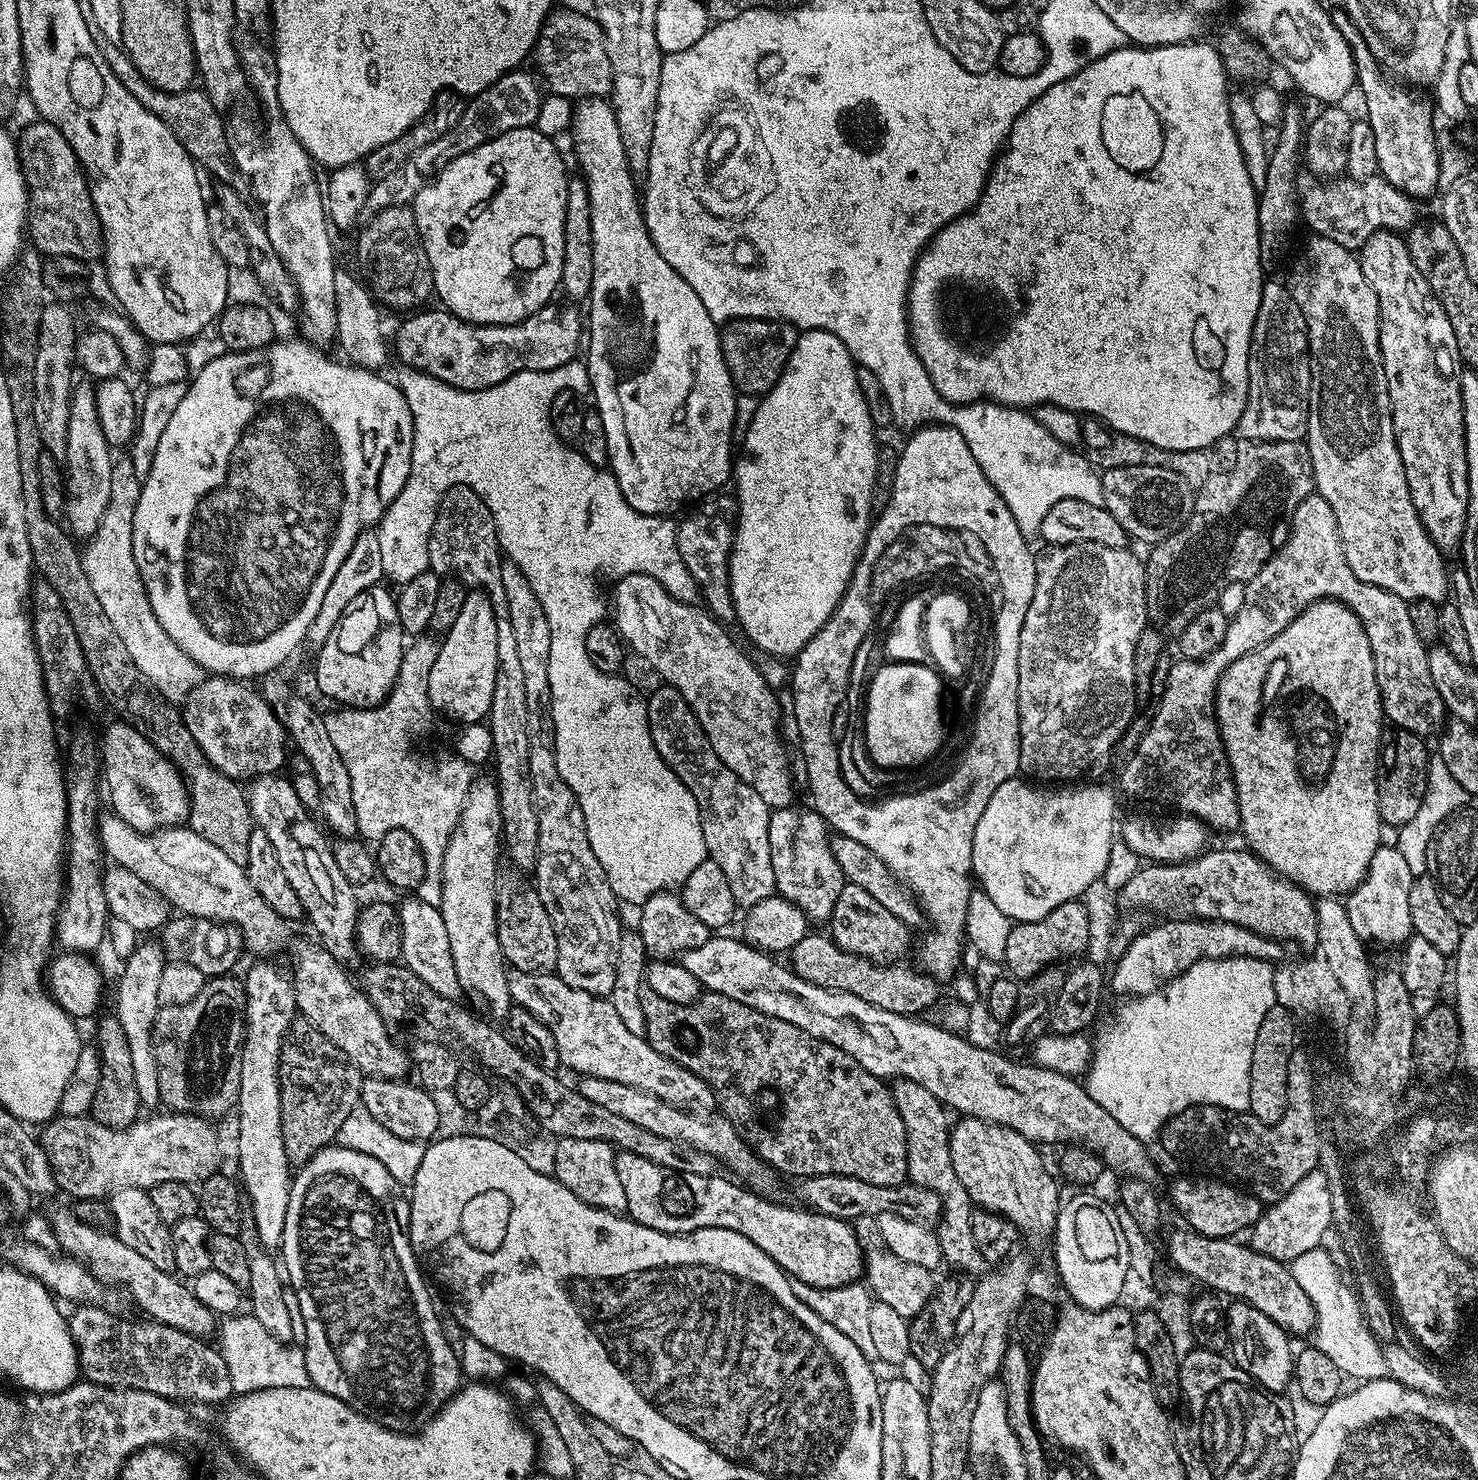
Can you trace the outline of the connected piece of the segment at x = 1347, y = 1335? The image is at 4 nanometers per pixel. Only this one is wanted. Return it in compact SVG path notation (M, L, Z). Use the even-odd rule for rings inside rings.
M1321 1246L1314 1250L1306 1250L1297 1260L1291 1261L1290 1267L1298 1286L1306 1290L1306 1298L1316 1311L1314 1327L1314 1347L1322 1350L1334 1366L1353 1381L1383 1380L1388 1376L1386 1358L1382 1358L1381 1341L1372 1335L1364 1320L1363 1312L1353 1289L1340 1277L1340 1268L1332 1261L1327 1247Z

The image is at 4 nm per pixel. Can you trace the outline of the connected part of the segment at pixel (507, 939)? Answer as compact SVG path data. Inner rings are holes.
M535 887L516 892L496 910L496 929L500 939L500 953L512 968L523 972L555 973L558 962L558 938L546 907L539 900Z

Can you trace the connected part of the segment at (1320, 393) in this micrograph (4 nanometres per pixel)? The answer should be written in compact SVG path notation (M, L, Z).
M1313 235L1312 241L1300 252L1300 257L1292 264L1292 273L1286 279L1286 287L1289 294L1298 302L1302 314L1306 318L1308 327L1308 357L1310 358L1310 374L1312 375L1312 389L1308 395L1308 434L1306 443L1310 450L1310 462L1314 466L1314 478L1316 479L1315 491L1326 502L1330 502L1330 510L1334 510L1334 518L1338 518L1338 534L1342 542L1342 550L1346 554L1346 562L1350 570L1354 570L1356 577L1362 582L1370 582L1370 586L1378 586L1398 598L1407 600L1435 600L1443 601L1443 596L1449 595L1449 569L1444 568L1445 557L1440 547L1428 536L1428 532L1422 526L1418 518L1418 510L1414 510L1414 502L1410 498L1410 486L1406 486L1406 470L1402 466L1402 454L1398 454L1398 442L1394 438L1394 422L1390 410L1390 394L1388 383L1384 373L1384 363L1380 353L1380 311L1378 310L1378 298L1366 282L1366 274L1362 274L1357 253L1351 248L1342 246L1325 236Z

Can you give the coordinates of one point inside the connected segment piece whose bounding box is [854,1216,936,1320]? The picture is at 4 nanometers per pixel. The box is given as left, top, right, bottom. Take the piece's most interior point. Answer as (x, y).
(906, 1287)

